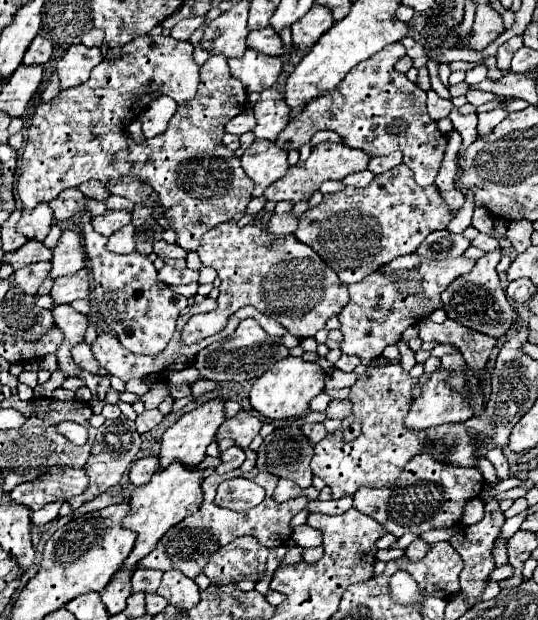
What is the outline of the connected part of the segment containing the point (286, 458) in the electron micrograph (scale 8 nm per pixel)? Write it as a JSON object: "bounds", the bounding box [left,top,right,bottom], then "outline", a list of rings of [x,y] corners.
{"bounds":[257,426,313,488],"outline":[[[285,426],[285,428],[277,428],[273,434],[269,434],[263,440],[261,448],[257,450],[257,468],[269,470],[279,478],[289,478],[301,488],[309,488],[313,478],[309,468],[311,458],[313,458],[313,444],[303,436],[303,432],[297,426]]]}

